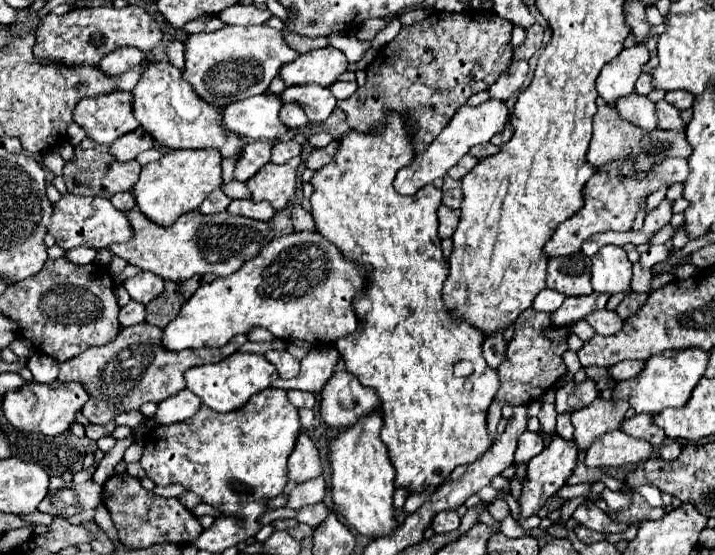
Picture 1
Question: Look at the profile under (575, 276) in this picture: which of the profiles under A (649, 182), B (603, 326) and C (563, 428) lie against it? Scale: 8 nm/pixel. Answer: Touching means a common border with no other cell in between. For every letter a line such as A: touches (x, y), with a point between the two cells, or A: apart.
A: touches (564, 255)
B: apart
C: apart

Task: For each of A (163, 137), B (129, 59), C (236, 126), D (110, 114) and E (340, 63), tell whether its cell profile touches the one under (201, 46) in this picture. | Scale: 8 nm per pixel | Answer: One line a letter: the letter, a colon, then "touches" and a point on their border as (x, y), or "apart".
A: touches (196, 93)
B: apart
C: touches (244, 98)
D: apart
E: touches (286, 63)

